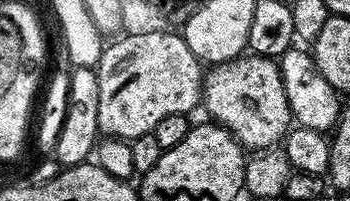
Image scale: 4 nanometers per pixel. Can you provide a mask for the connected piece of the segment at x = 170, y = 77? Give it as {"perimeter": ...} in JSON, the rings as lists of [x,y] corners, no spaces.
{"perimeter":[[[160,30],[141,34],[123,34],[104,47],[97,65],[97,122],[104,137],[133,141],[141,134],[154,132],[161,118],[169,114],[191,114],[201,104],[204,69],[193,50],[175,30]]]}

